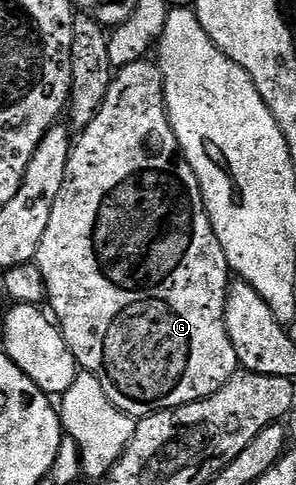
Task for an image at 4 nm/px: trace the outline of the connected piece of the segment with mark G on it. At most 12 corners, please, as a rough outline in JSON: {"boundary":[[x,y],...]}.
{"boundary":[[153,60],[113,74],[38,244],[129,417],[240,366],[232,270]]}

